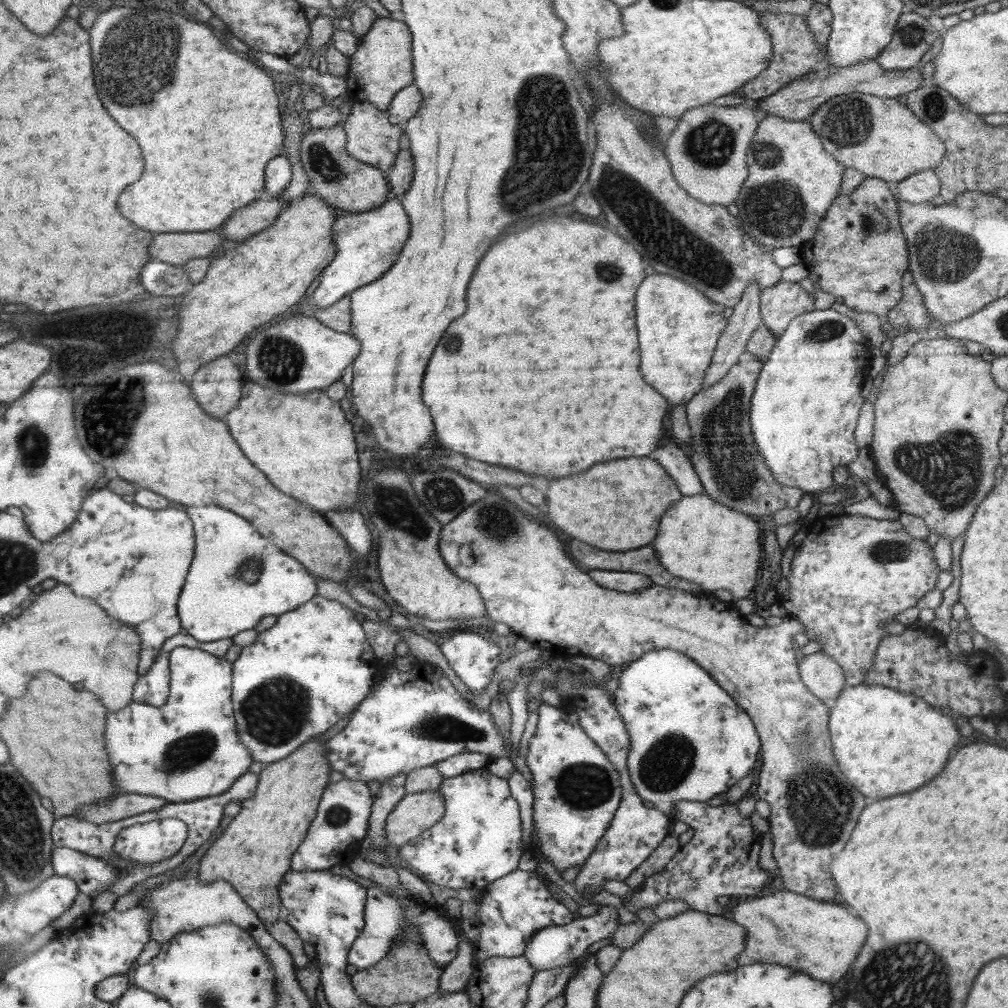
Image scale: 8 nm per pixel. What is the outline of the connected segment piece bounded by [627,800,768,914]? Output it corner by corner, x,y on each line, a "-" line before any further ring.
680,800
673,808
674,816
679,821
685,822
694,829
692,839
682,845
676,854
664,865
662,871
656,872
646,879
639,889
629,896
627,908
636,913
641,908
656,906
666,900
681,898
688,906
696,911
704,911
708,914
722,914
722,908
716,902
718,896
756,896
762,892
762,888
768,885
768,872
763,870
758,863
760,856
760,834
752,827
749,818
743,817
736,804
723,804
721,806
709,806
707,803

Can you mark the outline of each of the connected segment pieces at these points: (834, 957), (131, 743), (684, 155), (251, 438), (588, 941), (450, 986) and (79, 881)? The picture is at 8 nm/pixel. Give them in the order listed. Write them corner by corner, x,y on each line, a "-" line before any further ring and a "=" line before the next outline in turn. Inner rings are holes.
788,890
774,892
750,902
740,902
732,910
734,922
748,930
744,958
738,956
738,964
776,962
806,972
814,980
838,982
850,970
862,944
866,942
866,924
852,916
838,904
824,904
-
842,942
842,944
840,944
=
176,647
169,654
169,670
169,699
164,706
143,707
133,700
116,712
107,711
106,750
114,768
117,792
156,796
170,803
220,796
253,764
248,748
236,734
231,697
233,663
199,648
=
747,99
744,103
733,107
708,103
691,108
679,117
680,122
670,134
663,151
669,160
673,177
690,196
706,204
724,204
724,206
732,204
739,197
740,186
749,173
746,153
756,134
760,118
755,106
757,102
754,99
=
245,380
238,405
228,412
224,420
232,438
242,448
244,456
248,456
248,460
256,464
256,468
260,468
260,472
264,472
268,480
284,494
309,504
321,514
329,510
348,510
356,504
362,474
352,424
344,418
344,412
340,410
338,402
331,400
324,392
314,390
304,396
292,396
=
604,905
593,916
575,917
568,924
548,926
536,931
526,945
524,956
536,971
566,966
571,960
580,959
594,942
611,937
619,927
618,911
=
453,917
456,932
459,934
457,955
450,964
446,965
439,978
439,988
446,994
464,990
472,971
476,959
473,957
473,944
460,929
459,920
=
54,846
51,861
57,876
70,878
78,890
92,900
106,891
118,877
118,872
109,862
71,848

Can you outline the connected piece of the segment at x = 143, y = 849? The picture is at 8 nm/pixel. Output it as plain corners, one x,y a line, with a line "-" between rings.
180,819
151,820
123,828
116,837
114,852
123,859
128,859
130,868
136,869
136,863
153,865
176,854
187,839
187,824

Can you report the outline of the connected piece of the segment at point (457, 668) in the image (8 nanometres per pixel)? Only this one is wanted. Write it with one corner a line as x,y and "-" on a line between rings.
458,632
454,634
452,638
443,638
439,647
442,654
448,660
448,664
452,666
452,670
456,673
456,676
468,686
470,691
474,693
484,692
492,682
494,674
496,674
496,668
501,663
498,654
500,649
496,643
484,640
480,634
470,634
470,632

